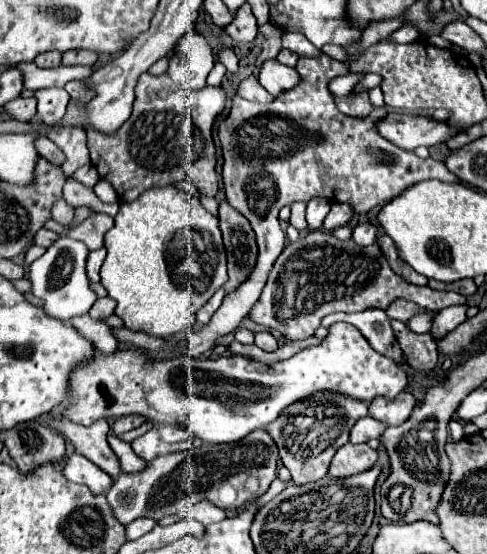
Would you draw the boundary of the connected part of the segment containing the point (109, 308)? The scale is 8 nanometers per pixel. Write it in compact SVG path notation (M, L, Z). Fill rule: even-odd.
M104 297L104 299L98 299L98 301L92 305L92 309L88 311L88 315L90 315L92 319L104 319L104 317L108 317L108 315L114 313L114 307L116 307L116 303L114 303L110 297Z

